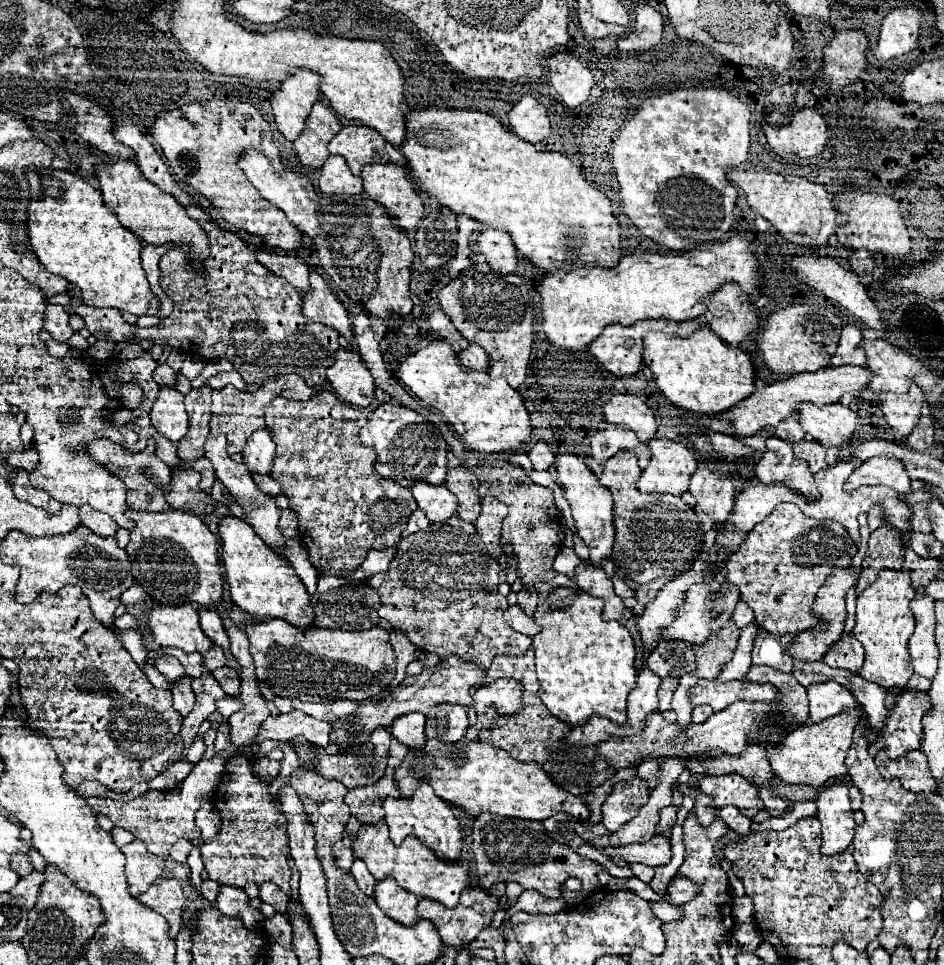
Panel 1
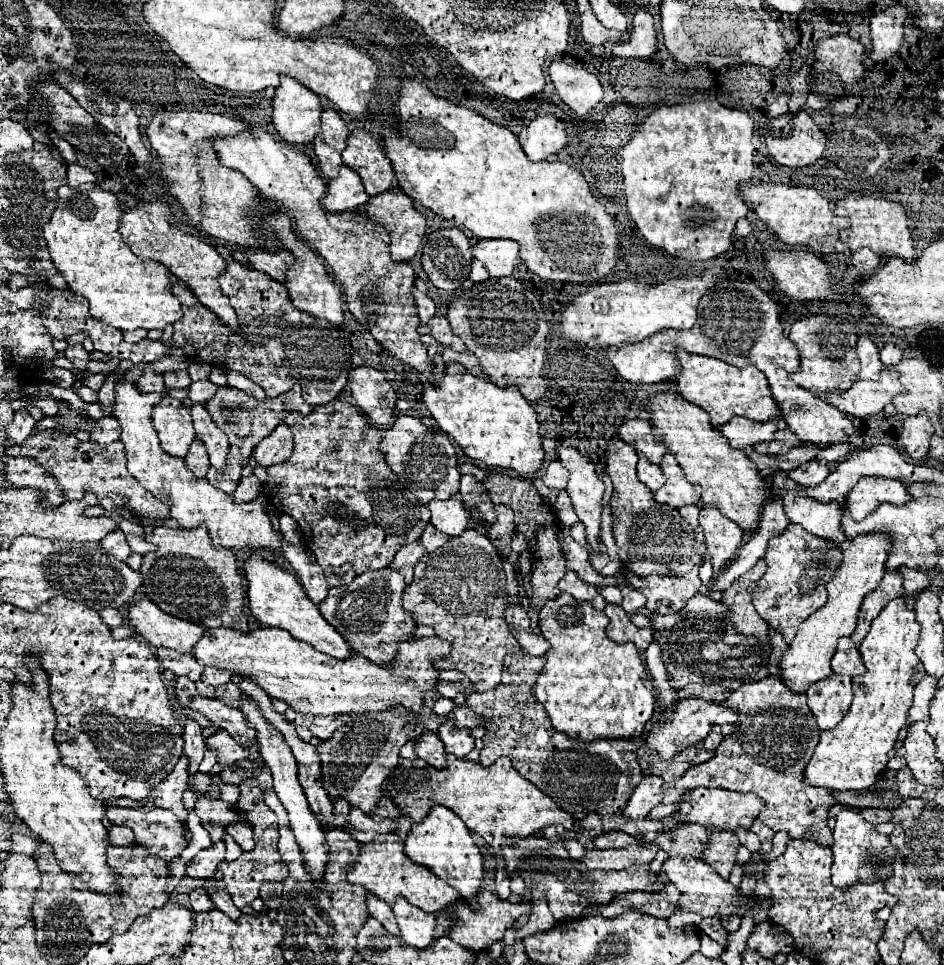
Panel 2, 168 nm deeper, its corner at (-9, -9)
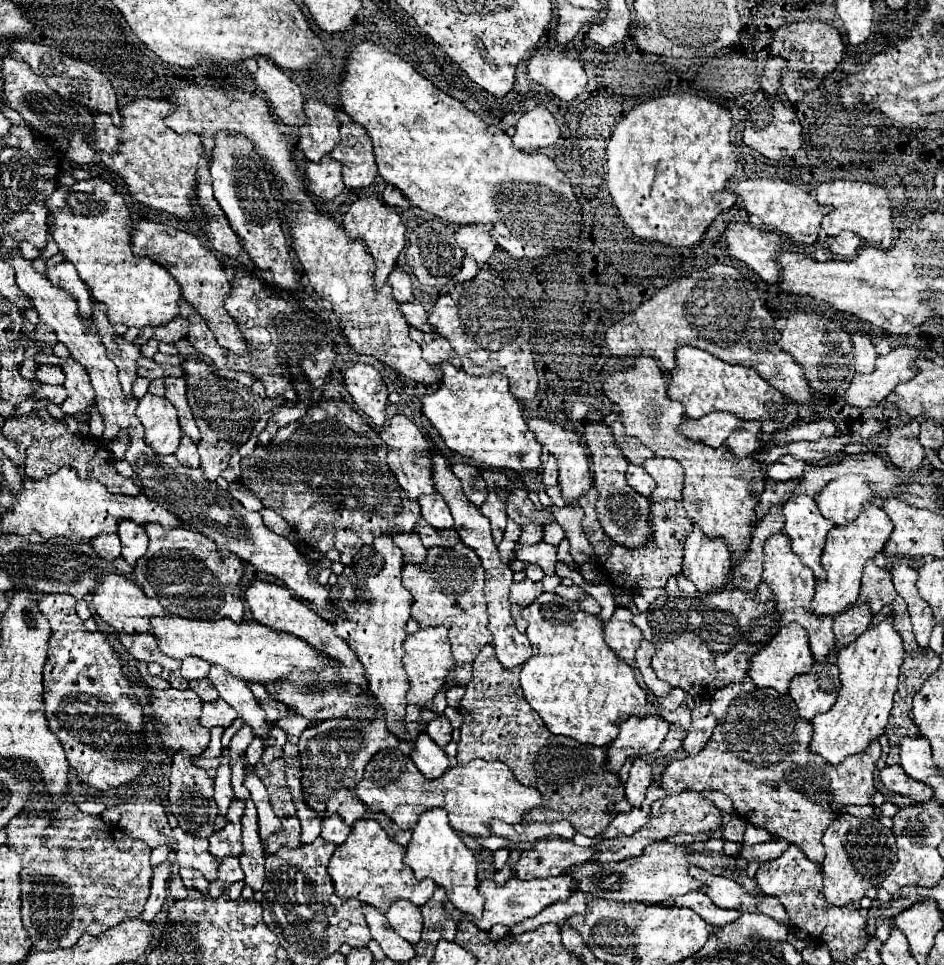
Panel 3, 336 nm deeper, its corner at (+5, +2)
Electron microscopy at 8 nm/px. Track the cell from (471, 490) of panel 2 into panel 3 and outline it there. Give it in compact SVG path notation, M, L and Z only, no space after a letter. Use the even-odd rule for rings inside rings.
M458 463L452 469L454 469L454 475L460 479L466 497L476 507L480 507L486 501L486 495L488 495L488 487L486 487L486 483L482 479L480 469L474 467L474 465L470 465L470 463Z

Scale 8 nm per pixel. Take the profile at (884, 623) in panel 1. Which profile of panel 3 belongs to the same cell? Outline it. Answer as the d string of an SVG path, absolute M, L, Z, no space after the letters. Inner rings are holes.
M890 617L880 625L872 625L864 635L860 635L852 645L844 647L838 653L838 669L842 689L838 691L836 705L824 713L814 717L814 737L810 743L810 751L822 755L828 763L838 765L848 755L856 755L868 749L872 739L878 739L884 733L888 713L892 709L892 697L898 685L900 665L904 661L904 647L900 635L894 631Z

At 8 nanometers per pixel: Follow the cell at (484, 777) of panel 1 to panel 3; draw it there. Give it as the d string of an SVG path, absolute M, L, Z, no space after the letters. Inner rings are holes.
M380 749L370 759L364 769L364 779L354 787L354 795L366 803L368 809L386 813L402 831L412 829L426 809L442 807L446 809L454 831L482 837L490 837L490 819L502 818L511 824L521 823L524 813L540 805L540 793L518 783L512 771L500 761L474 759L468 765L456 765L442 777L430 781L416 769L412 759L402 755L398 749Z

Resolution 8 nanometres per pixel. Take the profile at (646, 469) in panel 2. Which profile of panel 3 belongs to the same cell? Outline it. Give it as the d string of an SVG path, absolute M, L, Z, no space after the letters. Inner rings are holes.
M630 463L627 466L626 481L632 485L634 491L638 491L644 497L650 497L650 493L654 491L654 479L644 471L644 467Z

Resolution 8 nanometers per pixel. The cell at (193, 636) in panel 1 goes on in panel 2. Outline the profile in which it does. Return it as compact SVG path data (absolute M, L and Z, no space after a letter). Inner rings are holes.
M138 600L128 610L128 624L156 648L170 648L178 652L192 652L204 628L188 620L180 620L162 612L150 600Z

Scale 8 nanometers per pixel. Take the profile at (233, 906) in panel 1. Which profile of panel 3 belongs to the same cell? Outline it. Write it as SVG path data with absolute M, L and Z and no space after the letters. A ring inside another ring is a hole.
M182 867L180 869L180 877L182 877L182 881L184 881L184 885L186 885L186 889L196 889L196 891L200 891L200 893L208 893L208 881L202 877L202 873L198 873L196 869L186 869L186 867Z

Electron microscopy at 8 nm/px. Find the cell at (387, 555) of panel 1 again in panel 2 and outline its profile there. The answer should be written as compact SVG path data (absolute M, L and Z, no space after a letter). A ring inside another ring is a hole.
M418 542L406 544L398 550L398 554L394 556L390 568L396 568L398 572L404 572L404 580L406 580L406 584L410 584L412 582L412 568L414 568L414 564L418 562L418 558L422 554L426 554L422 544L418 544Z

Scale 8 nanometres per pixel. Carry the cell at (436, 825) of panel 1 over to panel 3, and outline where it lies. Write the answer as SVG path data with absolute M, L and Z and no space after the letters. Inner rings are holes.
M430 809L422 813L418 825L412 831L412 839L404 857L406 865L414 871L414 877L432 879L438 887L444 887L448 901L460 911L474 917L482 917L484 897L478 893L478 865L474 853L462 843L458 833L448 825L444 809Z

